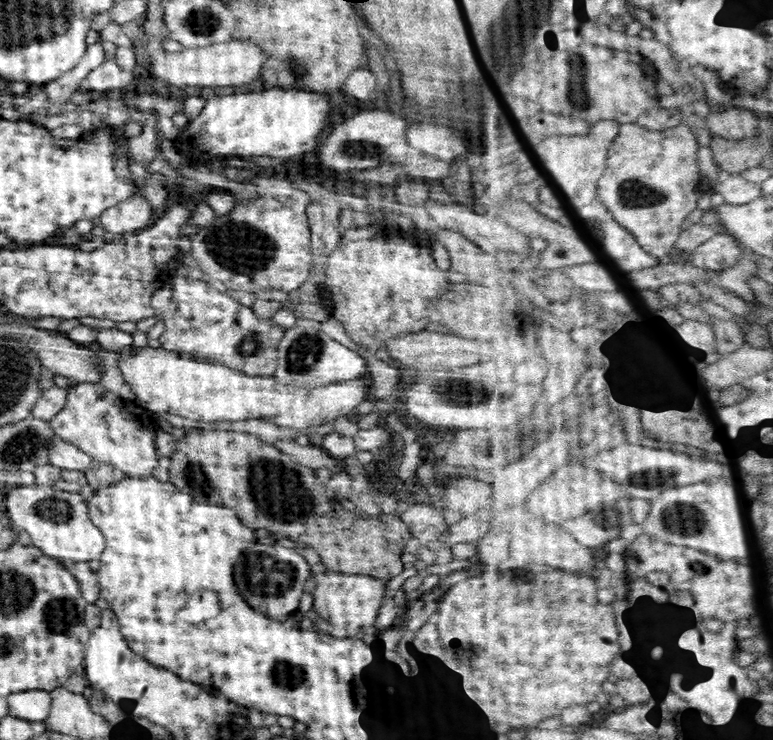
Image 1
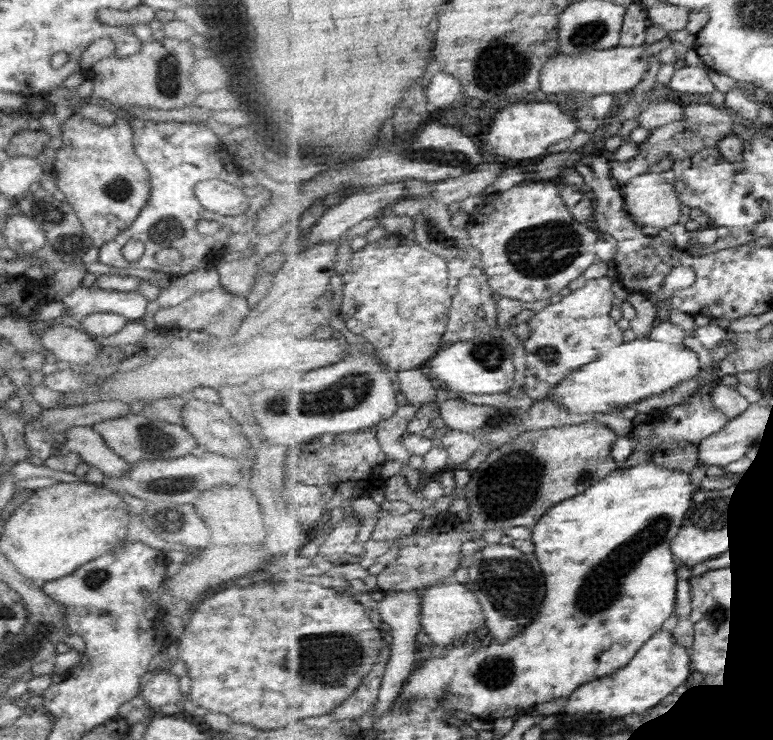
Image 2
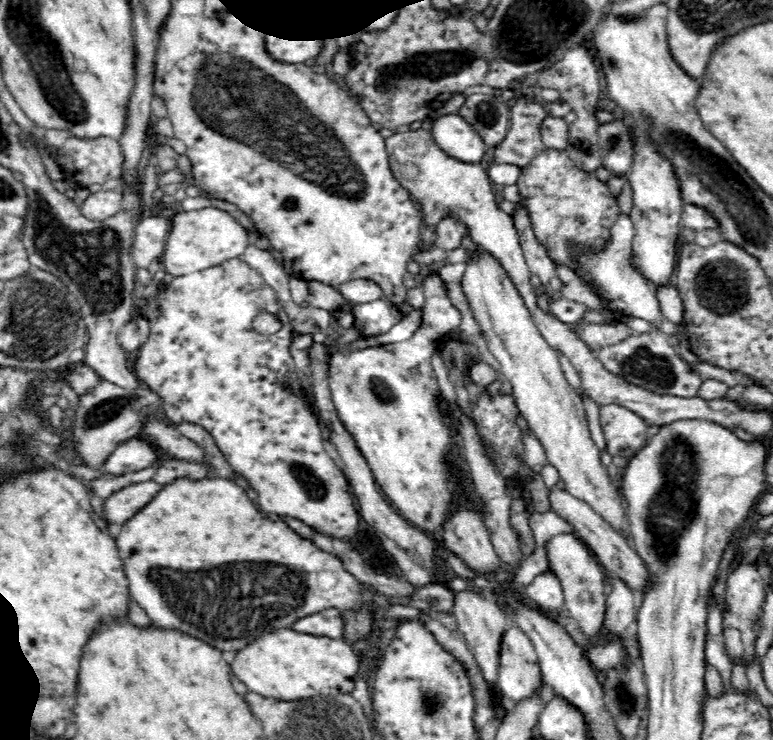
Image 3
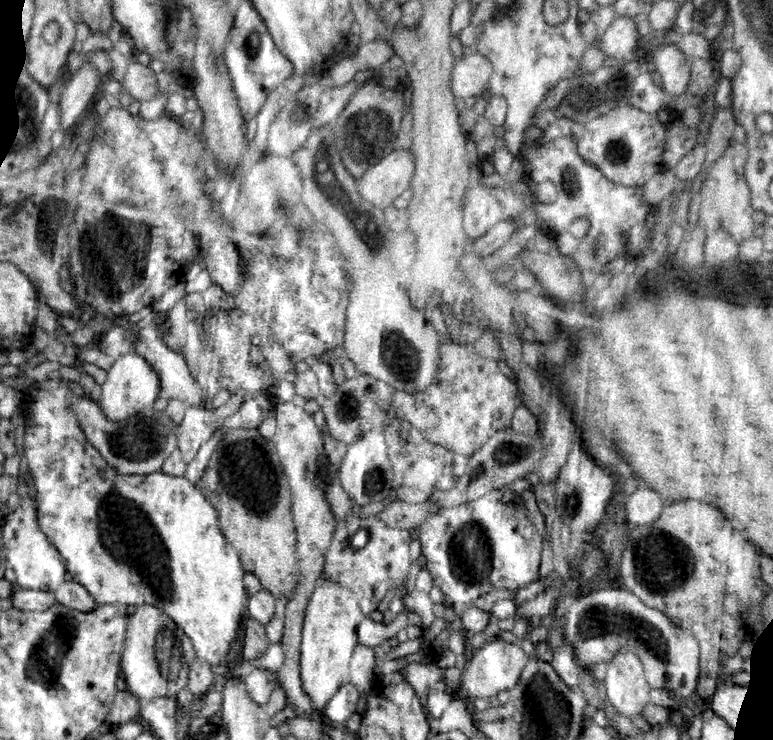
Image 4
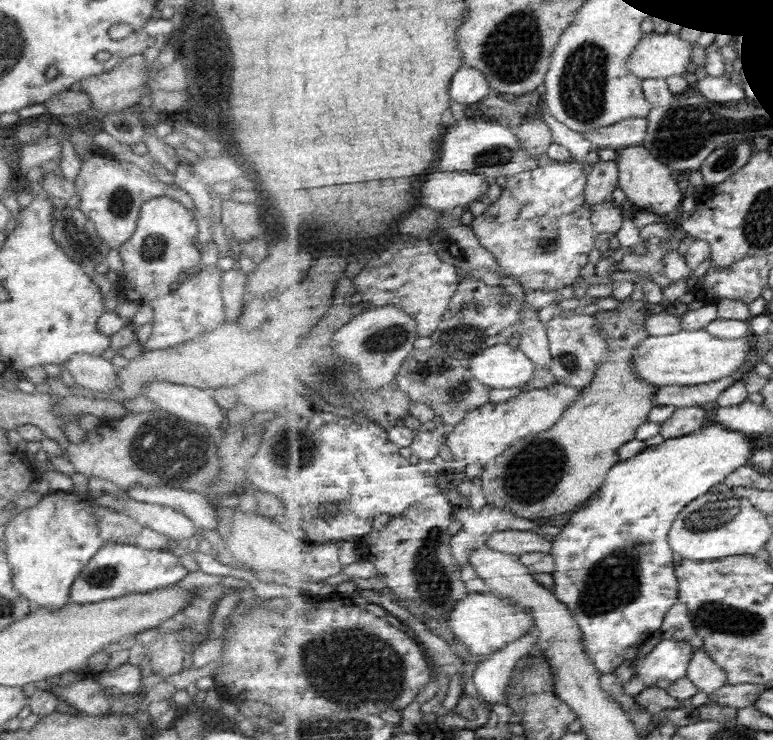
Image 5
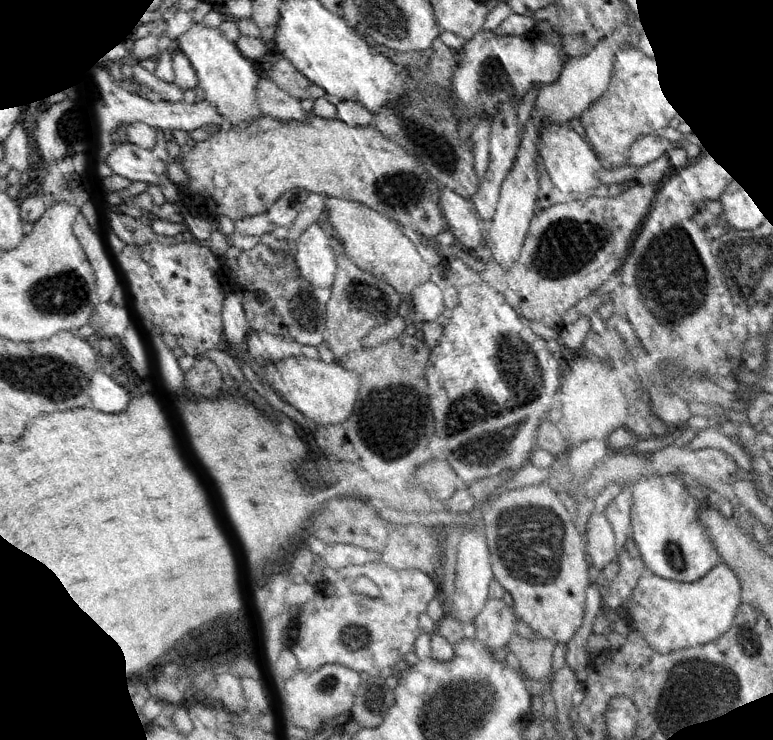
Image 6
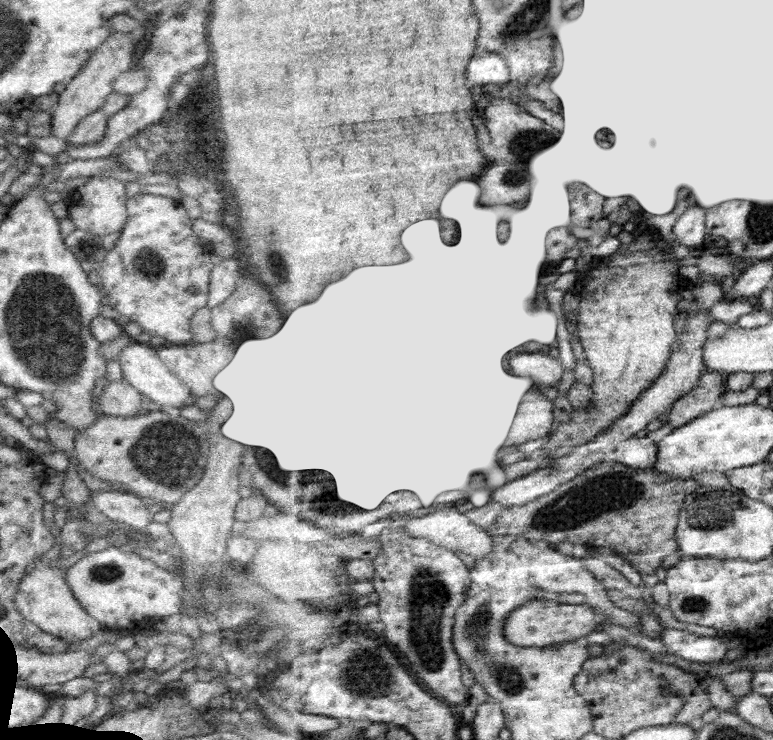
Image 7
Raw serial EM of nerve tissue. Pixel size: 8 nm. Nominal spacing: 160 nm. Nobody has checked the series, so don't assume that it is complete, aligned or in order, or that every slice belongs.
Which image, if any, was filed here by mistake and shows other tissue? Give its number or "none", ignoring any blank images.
3

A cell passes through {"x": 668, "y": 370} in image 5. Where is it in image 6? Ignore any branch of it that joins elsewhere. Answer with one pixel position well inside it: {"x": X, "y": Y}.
{"x": 228, "y": 78}

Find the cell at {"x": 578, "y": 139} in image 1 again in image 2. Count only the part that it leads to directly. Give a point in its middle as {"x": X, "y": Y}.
{"x": 177, "y": 156}

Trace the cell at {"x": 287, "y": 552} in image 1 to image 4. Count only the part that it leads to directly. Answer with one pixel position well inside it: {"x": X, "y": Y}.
{"x": 138, "y": 447}

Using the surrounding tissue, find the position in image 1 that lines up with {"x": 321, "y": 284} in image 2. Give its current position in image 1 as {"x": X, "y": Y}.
{"x": 463, "y": 278}

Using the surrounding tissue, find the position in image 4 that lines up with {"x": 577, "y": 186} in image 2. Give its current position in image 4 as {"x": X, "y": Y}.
{"x": 520, "y": 599}

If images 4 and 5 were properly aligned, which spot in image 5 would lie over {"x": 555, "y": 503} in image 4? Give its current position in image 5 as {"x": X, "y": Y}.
{"x": 476, "y": 175}

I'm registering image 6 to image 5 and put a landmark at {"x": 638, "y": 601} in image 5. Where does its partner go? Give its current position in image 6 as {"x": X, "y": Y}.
{"x": 497, "y": 50}

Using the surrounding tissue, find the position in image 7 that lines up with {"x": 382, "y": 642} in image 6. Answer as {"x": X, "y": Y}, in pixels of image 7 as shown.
{"x": 135, "y": 276}

